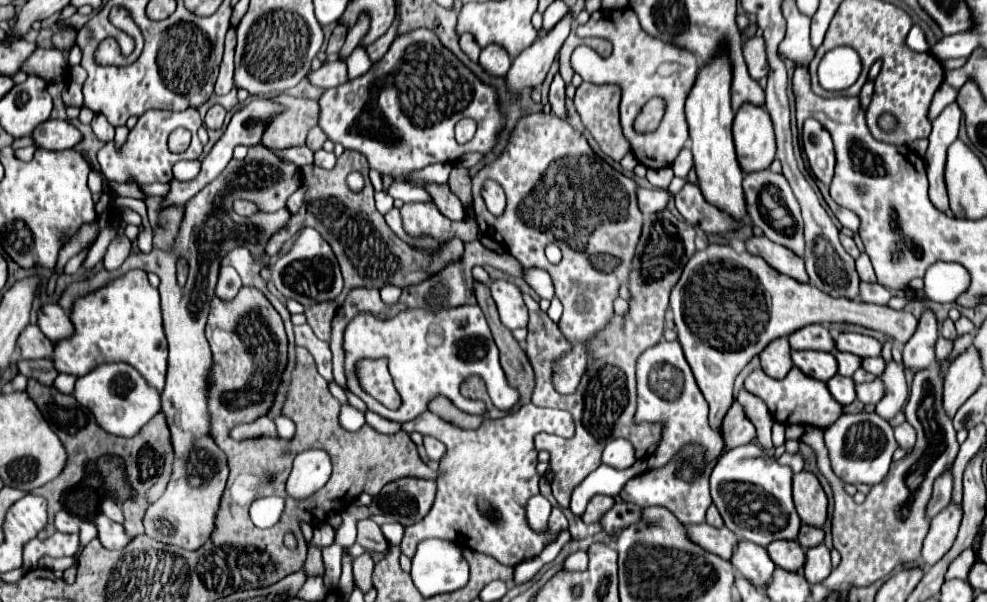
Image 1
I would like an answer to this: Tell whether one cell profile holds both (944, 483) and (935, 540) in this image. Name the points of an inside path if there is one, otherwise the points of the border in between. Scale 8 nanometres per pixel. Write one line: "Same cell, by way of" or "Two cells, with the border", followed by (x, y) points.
Two cells, with the border (930, 521), (932, 521), (932, 518), (935, 518), (942, 510), (945, 510), (946, 506), (949, 506), (950, 502), (952, 501)

